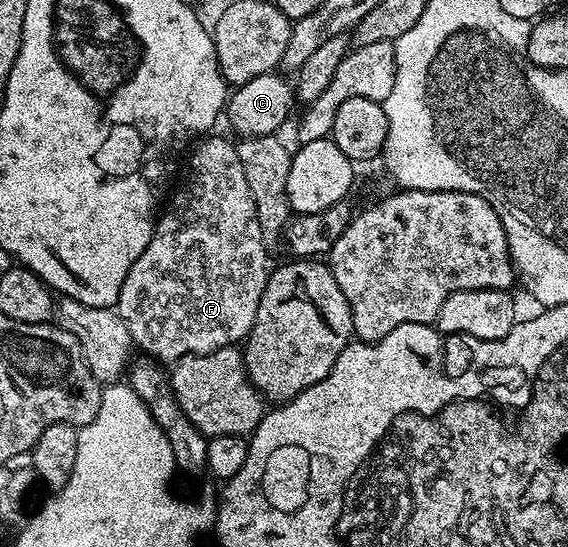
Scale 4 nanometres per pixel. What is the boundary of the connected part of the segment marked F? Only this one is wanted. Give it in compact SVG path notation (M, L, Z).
M208 134L191 149L192 157L188 160L188 173L180 184L180 189L172 196L168 204L168 213L161 215L156 221L156 229L152 231L150 242L142 254L138 254L138 262L130 266L130 274L126 274L126 282L122 282L122 290L118 294L115 309L119 312L122 322L126 322L126 330L130 330L130 338L137 349L140 348L148 356L156 360L175 362L184 356L205 356L214 350L222 350L239 345L254 326L254 318L258 314L258 302L262 302L262 290L266 290L266 282L270 275L268 268L269 245L265 243L262 230L259 228L258 212L255 210L254 196L250 194L249 183L239 161L239 150L235 143L224 136Z

